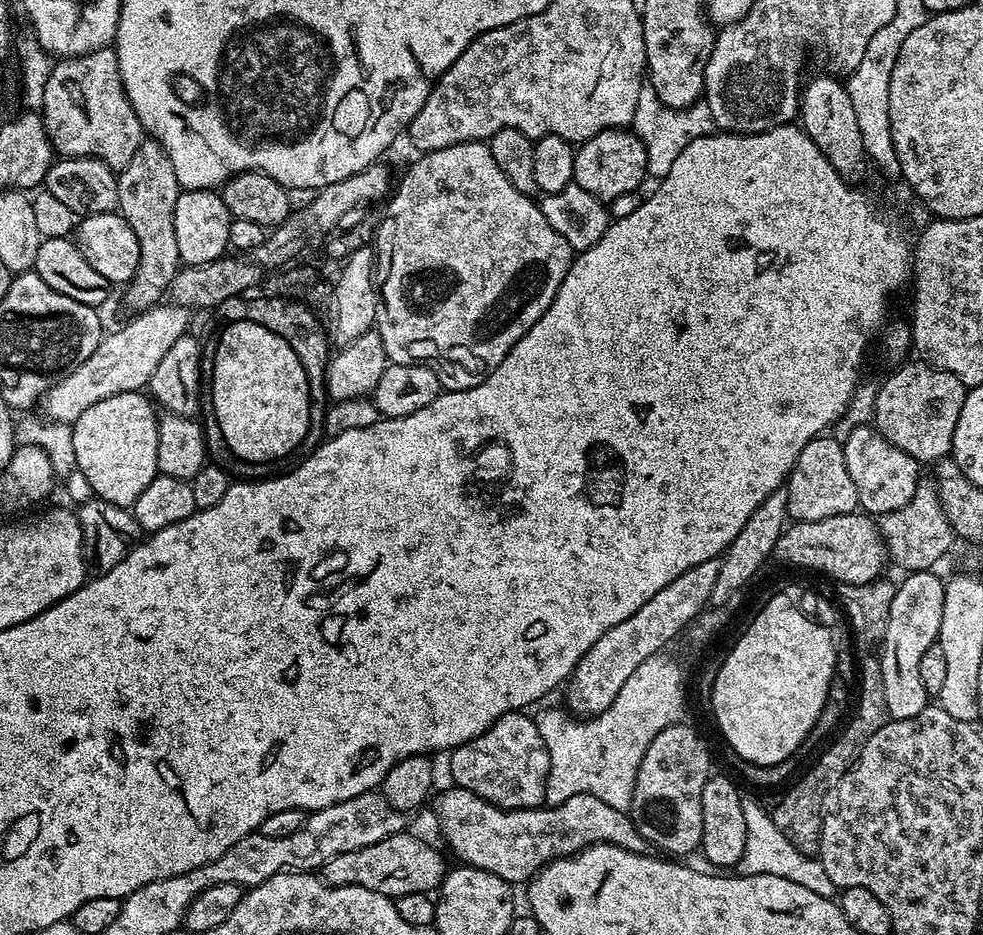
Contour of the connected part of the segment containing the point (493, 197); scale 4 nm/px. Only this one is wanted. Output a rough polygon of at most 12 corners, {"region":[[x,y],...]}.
{"region":[[479,140],[387,201],[389,361],[478,386],[574,253]]}

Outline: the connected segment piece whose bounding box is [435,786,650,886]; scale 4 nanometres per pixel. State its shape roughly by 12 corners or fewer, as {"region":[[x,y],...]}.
{"region":[[455,786],[445,842],[513,886],[595,844],[647,853],[628,812],[594,794],[511,810]]}

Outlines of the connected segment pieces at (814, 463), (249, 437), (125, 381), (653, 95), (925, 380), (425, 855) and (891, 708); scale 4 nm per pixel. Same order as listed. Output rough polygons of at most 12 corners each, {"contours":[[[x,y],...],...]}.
{"contours":[[[808,440],[788,476],[788,515],[857,511],[843,443]],[[278,334],[216,340],[214,414],[253,466],[308,436],[306,371]],[[161,302],[107,333],[48,391],[43,415],[73,425],[140,392],[189,309]],[[648,82],[631,127],[648,176],[670,174],[694,138],[717,131],[708,103],[670,108]],[[904,362],[876,396],[877,432],[921,462],[951,453],[966,391]],[[405,830],[330,858],[323,880],[435,893],[444,856]],[[932,570],[896,584],[880,649],[886,710],[930,704],[922,654],[940,639],[945,581]]]}

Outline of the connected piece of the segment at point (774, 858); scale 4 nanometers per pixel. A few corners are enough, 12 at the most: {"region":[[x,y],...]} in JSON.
{"region":[[745,798],[739,875],[774,874],[829,898],[819,859],[797,850],[772,813]]}

